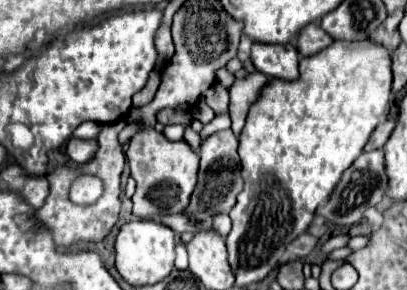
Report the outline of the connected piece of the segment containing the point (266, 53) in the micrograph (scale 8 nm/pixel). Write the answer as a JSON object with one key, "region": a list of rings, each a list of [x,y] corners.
{"region":[[[253,44],[251,60],[269,78],[297,80],[299,76],[299,54],[293,44]]]}

